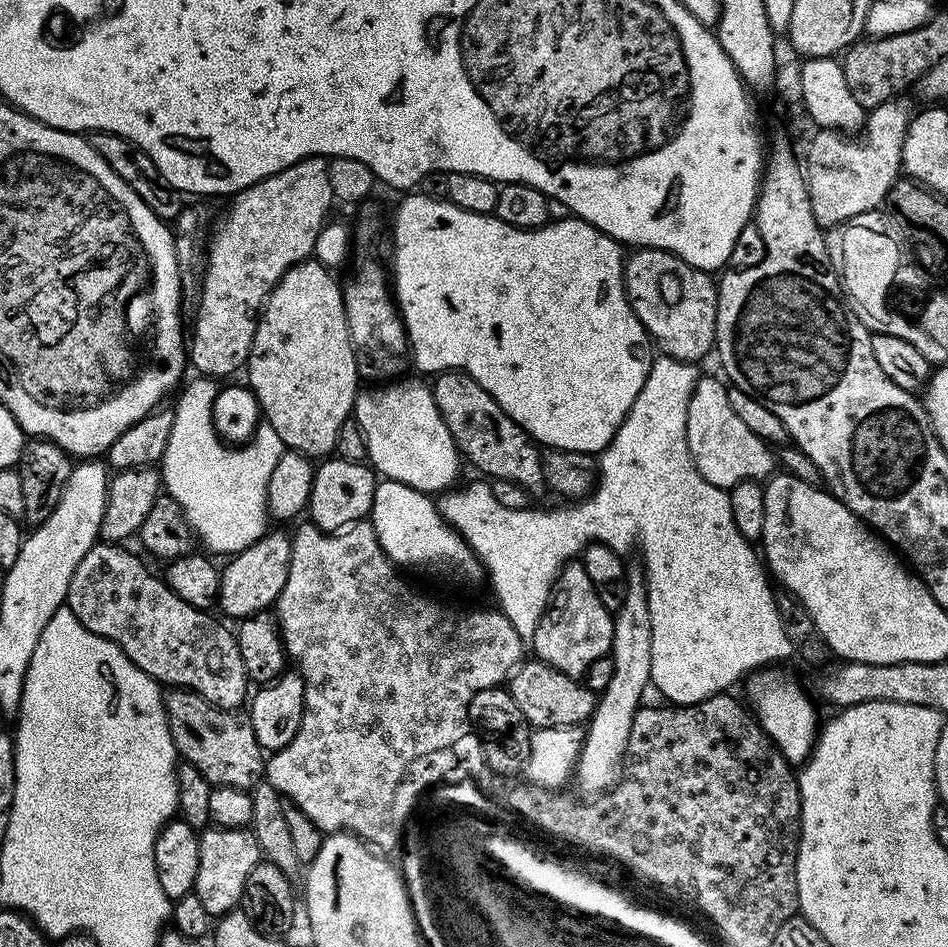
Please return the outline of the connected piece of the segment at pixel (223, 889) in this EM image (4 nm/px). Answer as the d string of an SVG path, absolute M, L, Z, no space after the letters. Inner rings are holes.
M209 826L200 832L198 850L198 878L194 891L203 903L206 914L219 918L241 907L246 878L250 870L262 862L262 853L251 831L242 828L217 828Z

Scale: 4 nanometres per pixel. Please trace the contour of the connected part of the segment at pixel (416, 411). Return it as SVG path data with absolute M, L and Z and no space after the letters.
M416 380L400 383L368 386L365 392L363 389L356 393L354 418L362 426L368 460L381 477L397 480L419 492L443 493L457 483L461 453L434 402L431 387Z

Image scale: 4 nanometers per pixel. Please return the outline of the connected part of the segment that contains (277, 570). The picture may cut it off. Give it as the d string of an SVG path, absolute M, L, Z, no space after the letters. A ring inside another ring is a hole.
M269 531L261 540L246 546L246 550L235 553L228 565L223 565L220 573L220 594L218 597L219 611L233 616L233 621L245 620L259 612L267 612L275 605L276 600L282 594L282 586L286 586L286 574L290 570L290 558L292 557L292 541L289 533Z

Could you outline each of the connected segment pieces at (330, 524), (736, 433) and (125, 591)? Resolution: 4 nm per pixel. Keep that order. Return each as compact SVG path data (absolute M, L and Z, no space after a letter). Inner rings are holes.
M324 458L315 465L314 486L306 509L311 523L323 532L338 532L363 521L372 511L378 476L367 463L359 460Z
M708 374L701 375L692 391L690 406L686 414L686 438L694 466L698 470L698 474L702 474L702 478L706 478L706 482L725 490L743 480L767 481L777 471L777 457L766 441L758 438L758 434L754 434L750 430L750 426L746 426L746 422L742 422L742 418L738 418L738 414L734 414L734 410L730 406L728 388L725 381L720 380L715 380Z
M97 542L88 551L86 558L82 558L82 562L78 562L78 566L74 570L74 578L70 578L70 590L66 601L66 607L74 614L74 618L78 618L78 622L82 622L82 626L86 626L86 630L115 642L128 655L130 662L134 662L138 666L138 670L145 672L157 684L173 688L186 688L190 692L197 692L199 696L206 698L206 702L210 702L219 708L229 710L243 709L250 696L250 681L246 674L246 666L242 662L242 653L238 650L235 631L231 627L227 628L226 625L219 624L212 617L212 614L209 614L205 609L195 608L186 602L182 602L182 598L178 598L178 594L174 594L174 590L170 590L159 575L152 576L151 570L134 553L127 552L126 549L127 547L118 544Z

